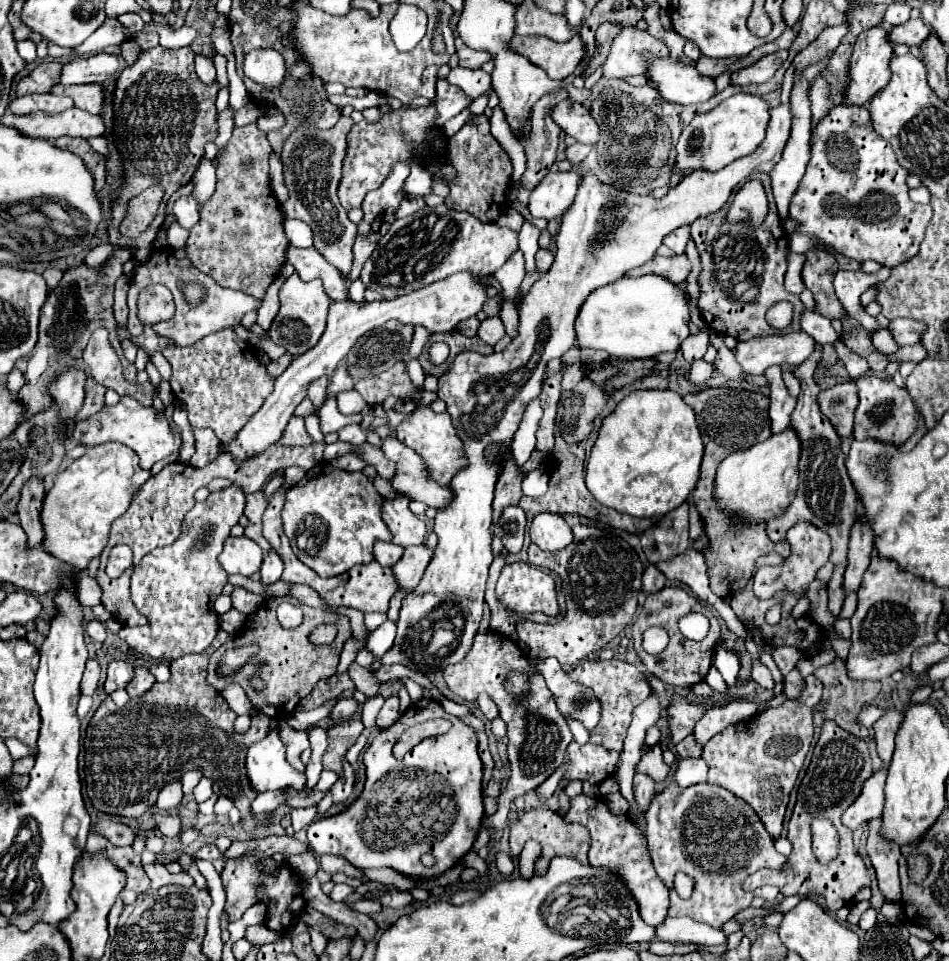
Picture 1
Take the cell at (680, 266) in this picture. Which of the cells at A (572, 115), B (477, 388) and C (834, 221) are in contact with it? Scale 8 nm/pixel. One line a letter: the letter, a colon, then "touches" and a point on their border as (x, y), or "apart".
A: apart
B: touches (638, 267)
C: apart

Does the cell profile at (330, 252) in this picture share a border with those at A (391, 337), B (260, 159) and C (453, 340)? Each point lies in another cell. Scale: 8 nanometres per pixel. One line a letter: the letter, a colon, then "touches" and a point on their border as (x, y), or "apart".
A: apart
B: touches (281, 210)
C: apart

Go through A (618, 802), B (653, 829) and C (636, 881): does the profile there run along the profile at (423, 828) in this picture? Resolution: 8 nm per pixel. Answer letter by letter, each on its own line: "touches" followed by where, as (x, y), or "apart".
A: apart
B: apart
C: apart

